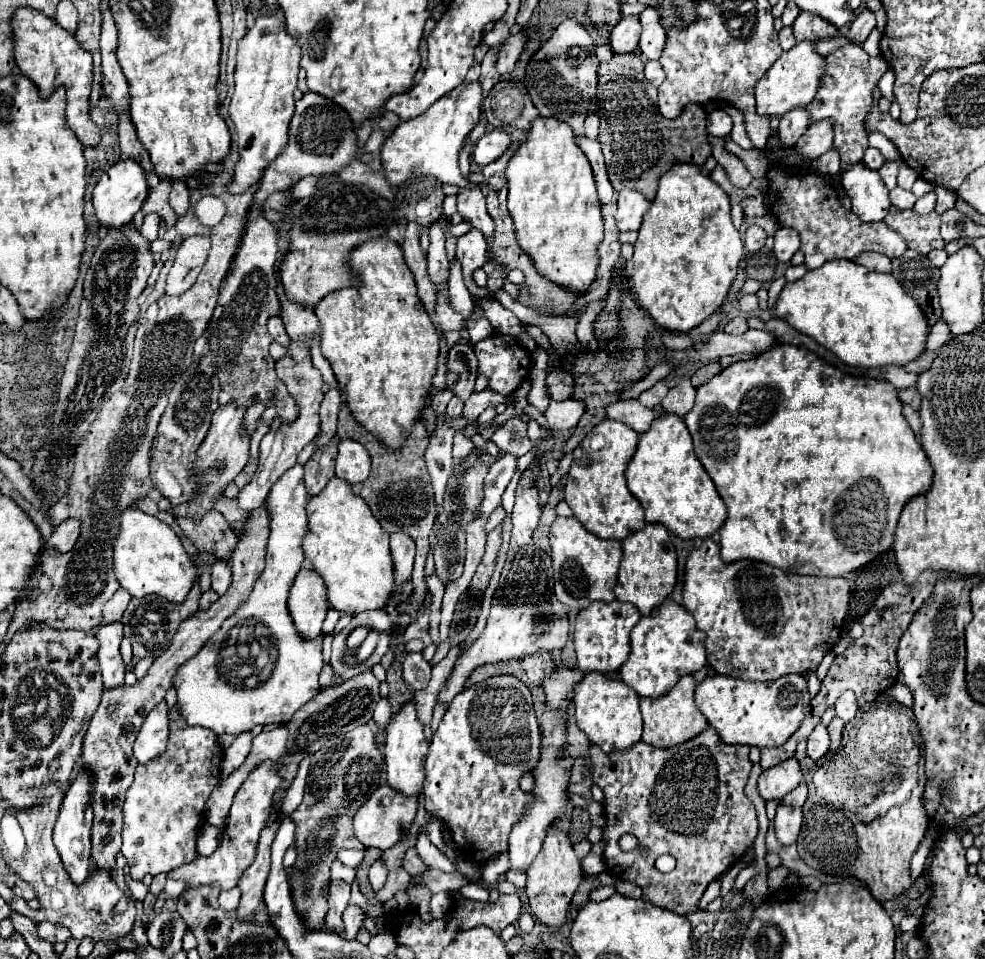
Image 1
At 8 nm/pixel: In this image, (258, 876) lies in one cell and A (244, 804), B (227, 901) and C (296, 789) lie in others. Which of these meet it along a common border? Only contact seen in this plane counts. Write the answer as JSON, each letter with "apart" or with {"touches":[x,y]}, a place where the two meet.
{"A":{"touches":[259,836]},"B":{"touches":[240,896]},"C":{"touches":[281,803]}}

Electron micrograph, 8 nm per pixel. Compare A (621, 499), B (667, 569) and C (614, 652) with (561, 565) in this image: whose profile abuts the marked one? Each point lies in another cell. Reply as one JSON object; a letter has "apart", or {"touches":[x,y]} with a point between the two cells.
{"A":{"touches":[592,532]},"B":{"touches":[618,569]},"C":{"touches":[594,601]}}

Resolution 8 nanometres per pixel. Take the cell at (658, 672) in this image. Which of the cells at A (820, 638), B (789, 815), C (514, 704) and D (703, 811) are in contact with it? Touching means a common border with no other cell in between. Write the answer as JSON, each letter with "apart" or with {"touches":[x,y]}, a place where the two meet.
{"A":{"touches":[700,630]},"B":"apart","C":"apart","D":"apart"}

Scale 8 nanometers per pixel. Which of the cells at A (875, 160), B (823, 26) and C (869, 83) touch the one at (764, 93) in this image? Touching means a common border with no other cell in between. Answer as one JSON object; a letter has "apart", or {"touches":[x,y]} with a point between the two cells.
{"A":"apart","B":{"touches":[806,40]},"C":{"touches":[820,82]}}

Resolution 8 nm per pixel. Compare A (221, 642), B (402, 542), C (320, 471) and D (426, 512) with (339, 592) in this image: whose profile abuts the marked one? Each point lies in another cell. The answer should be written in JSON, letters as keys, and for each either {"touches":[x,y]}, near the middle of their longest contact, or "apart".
{"A":{"touches":[306,533]},"B":{"touches":[392,560]},"C":{"touches":[323,488]},"D":{"touches":[370,510]}}

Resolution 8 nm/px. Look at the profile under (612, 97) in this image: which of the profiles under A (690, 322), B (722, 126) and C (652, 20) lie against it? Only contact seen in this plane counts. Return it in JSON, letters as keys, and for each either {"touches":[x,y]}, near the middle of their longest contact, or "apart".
{"A":{"touches":[670,168]},"B":{"touches":[705,124]},"C":{"touches":[641,53]}}

